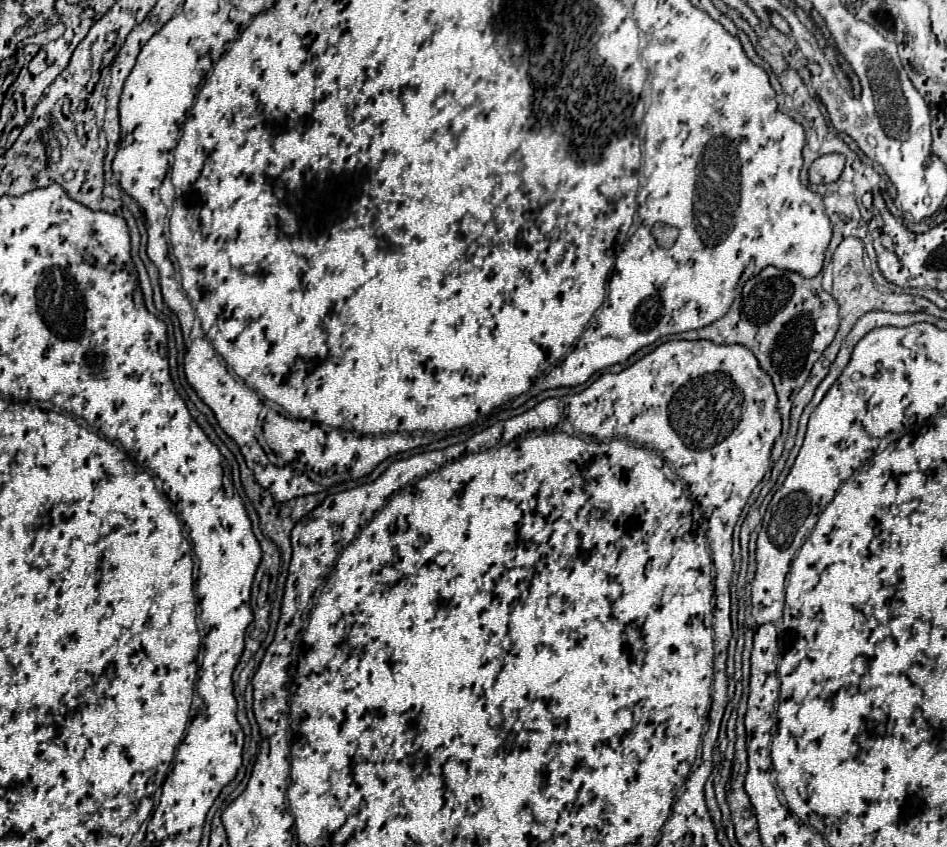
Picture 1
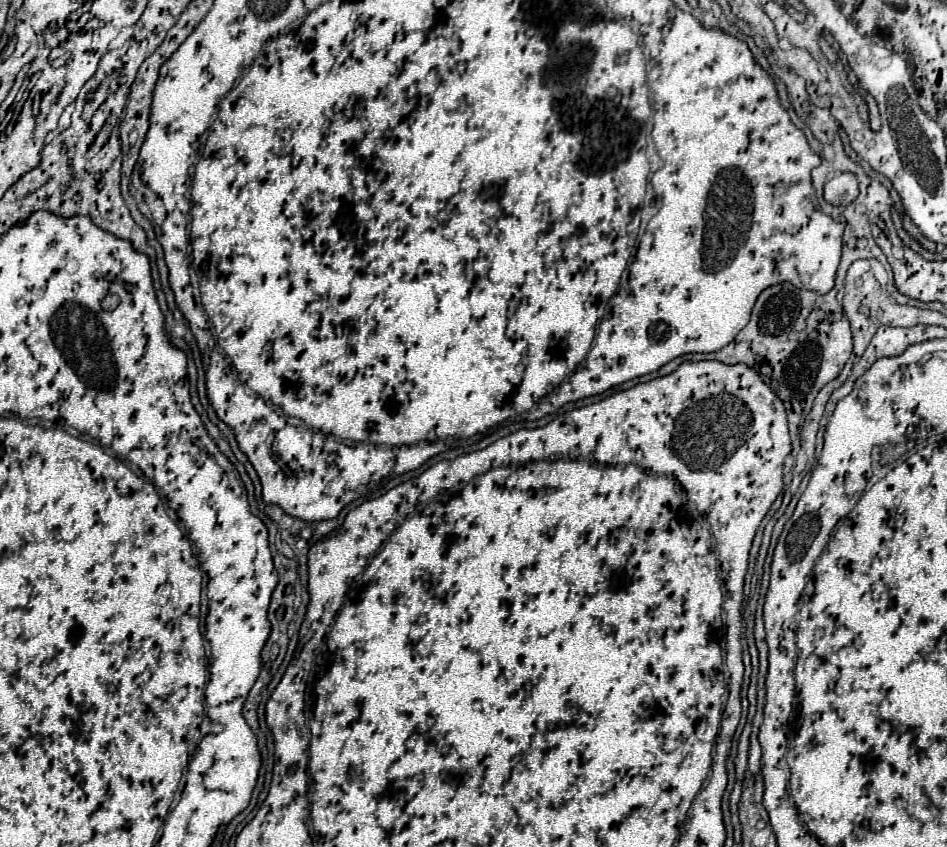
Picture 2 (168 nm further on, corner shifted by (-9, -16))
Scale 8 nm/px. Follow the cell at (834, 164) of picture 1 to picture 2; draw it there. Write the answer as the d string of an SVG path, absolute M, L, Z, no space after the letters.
M838 174L824 186L824 200L834 206L846 206L858 198L858 178L854 174Z

